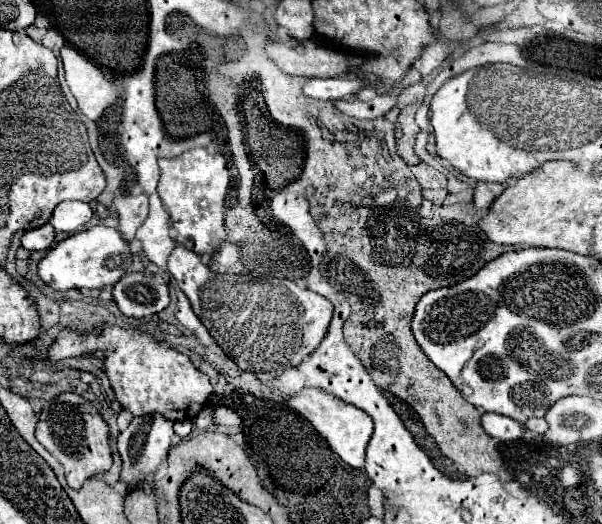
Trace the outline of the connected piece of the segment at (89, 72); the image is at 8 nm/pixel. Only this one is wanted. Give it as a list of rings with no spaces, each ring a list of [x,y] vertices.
[[[70,46],[62,48],[60,58],[64,62],[68,88],[74,94],[82,114],[90,120],[102,118],[104,110],[116,102],[114,82],[110,82],[96,64]]]

